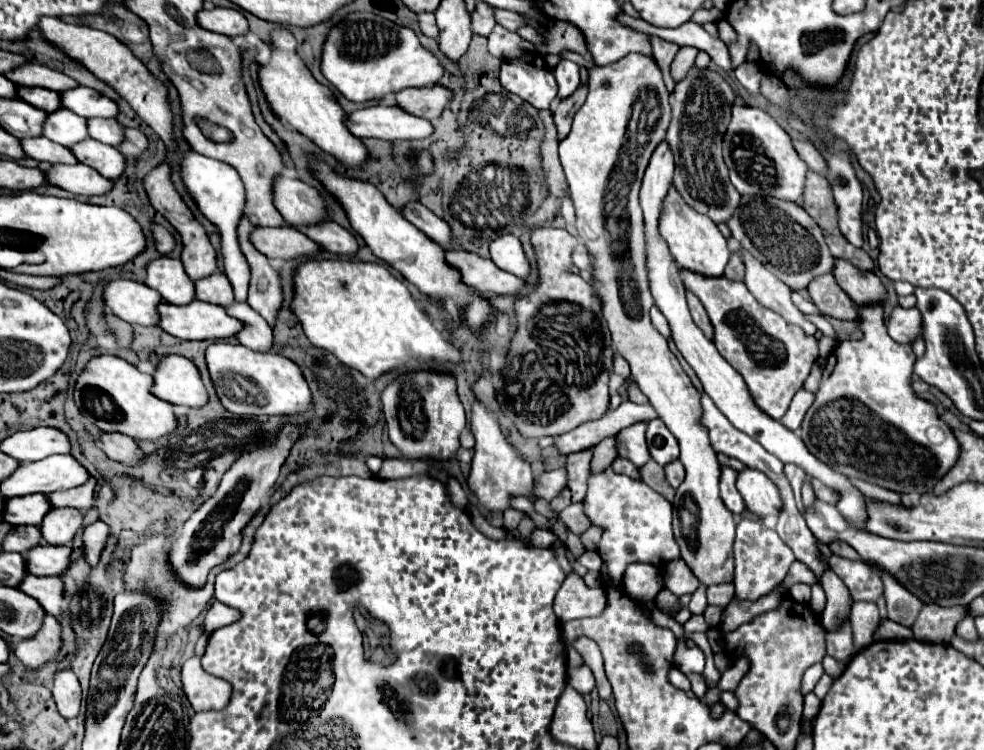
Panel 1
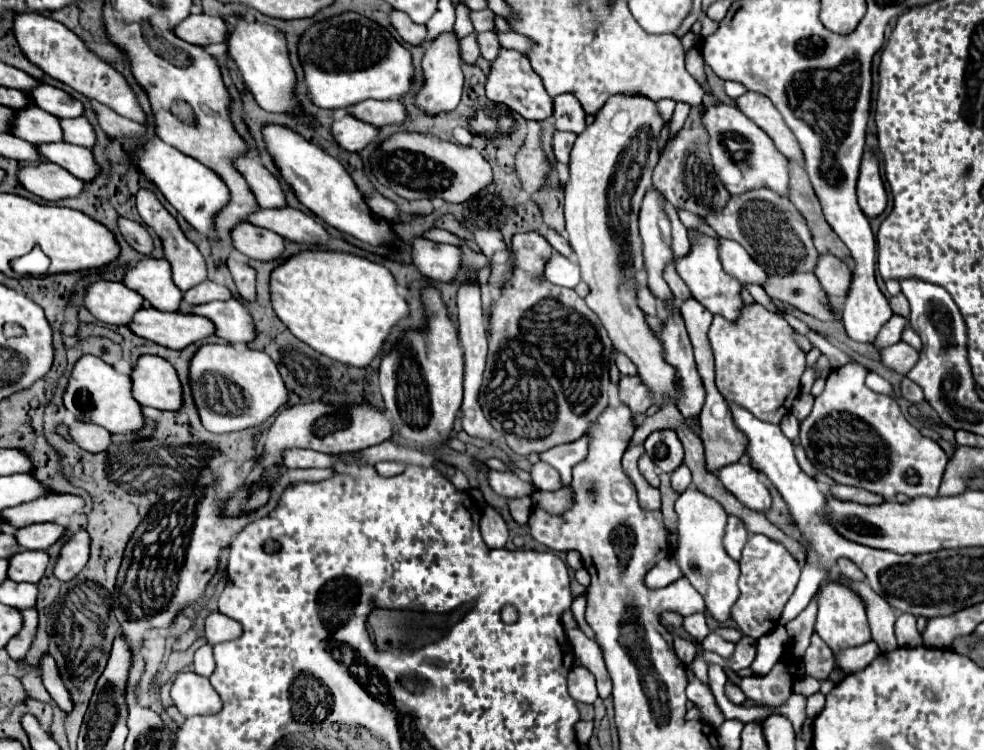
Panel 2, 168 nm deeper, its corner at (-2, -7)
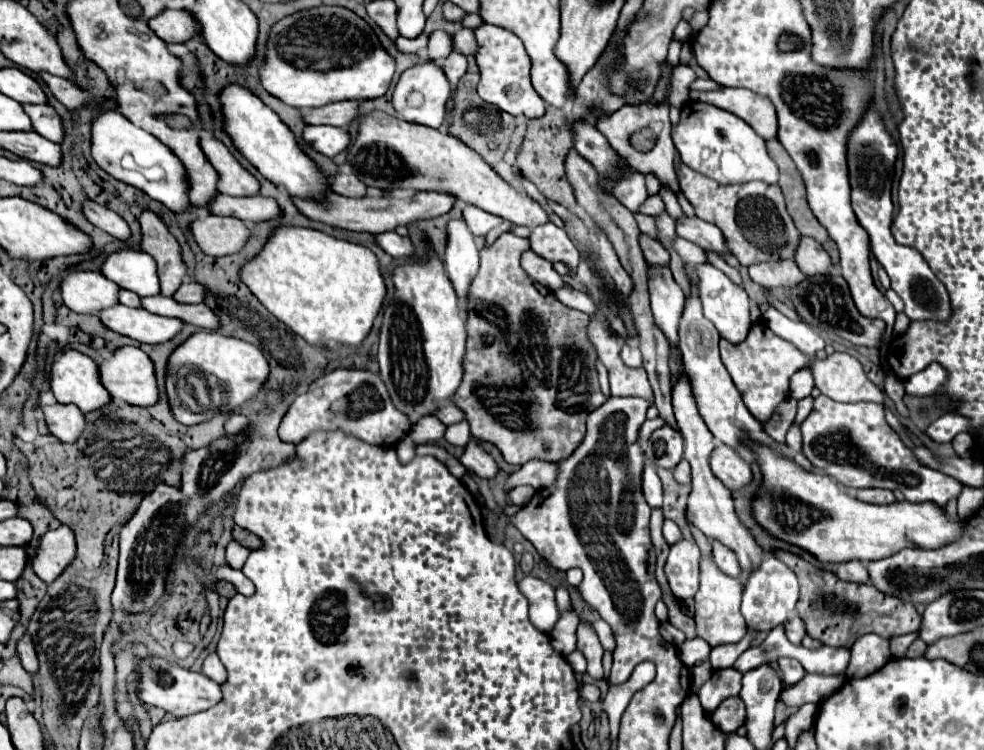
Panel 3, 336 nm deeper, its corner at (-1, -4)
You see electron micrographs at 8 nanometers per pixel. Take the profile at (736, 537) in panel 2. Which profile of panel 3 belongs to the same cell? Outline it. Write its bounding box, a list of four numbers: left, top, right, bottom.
[712,541,740,577]

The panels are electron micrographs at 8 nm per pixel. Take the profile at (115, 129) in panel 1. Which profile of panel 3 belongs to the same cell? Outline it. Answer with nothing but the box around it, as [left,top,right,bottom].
[24,105,66,143]

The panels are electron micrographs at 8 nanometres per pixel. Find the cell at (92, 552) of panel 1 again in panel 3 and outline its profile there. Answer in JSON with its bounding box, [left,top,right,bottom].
[32,525,76,583]

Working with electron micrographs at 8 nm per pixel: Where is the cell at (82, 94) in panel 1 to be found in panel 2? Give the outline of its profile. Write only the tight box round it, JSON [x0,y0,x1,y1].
[27,84,83,118]

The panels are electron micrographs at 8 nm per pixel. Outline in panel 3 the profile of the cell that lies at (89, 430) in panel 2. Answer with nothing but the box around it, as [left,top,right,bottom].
[42,405,86,443]

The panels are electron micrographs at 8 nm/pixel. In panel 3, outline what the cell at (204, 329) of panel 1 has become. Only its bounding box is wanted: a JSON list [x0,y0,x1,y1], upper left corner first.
[98,305,184,343]

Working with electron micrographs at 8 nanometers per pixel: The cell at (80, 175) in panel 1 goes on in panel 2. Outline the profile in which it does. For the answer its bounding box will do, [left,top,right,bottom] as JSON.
[17,162,83,200]

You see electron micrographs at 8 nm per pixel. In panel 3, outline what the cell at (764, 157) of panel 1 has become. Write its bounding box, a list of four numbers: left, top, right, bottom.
[672,101,778,185]

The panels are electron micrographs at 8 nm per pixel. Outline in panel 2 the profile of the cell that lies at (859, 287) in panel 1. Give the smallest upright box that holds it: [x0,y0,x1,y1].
[813,254,851,298]

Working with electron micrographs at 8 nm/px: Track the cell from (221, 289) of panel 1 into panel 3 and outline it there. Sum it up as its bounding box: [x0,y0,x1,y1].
[174,281,206,303]

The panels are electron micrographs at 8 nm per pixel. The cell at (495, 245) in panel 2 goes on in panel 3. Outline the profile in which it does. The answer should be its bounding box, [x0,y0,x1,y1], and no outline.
[462,205,502,237]

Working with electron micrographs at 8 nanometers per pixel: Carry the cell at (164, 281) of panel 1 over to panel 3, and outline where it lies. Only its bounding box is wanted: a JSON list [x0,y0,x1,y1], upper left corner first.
[102,249,160,297]

